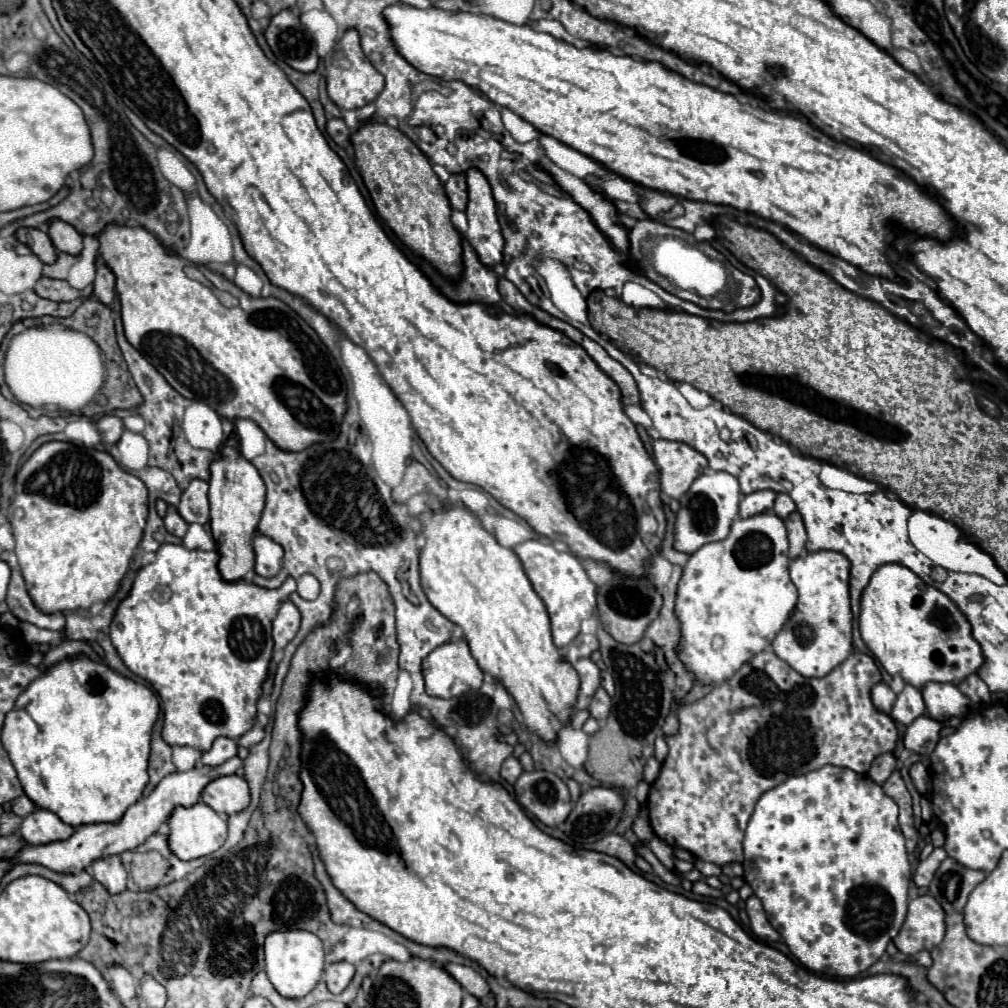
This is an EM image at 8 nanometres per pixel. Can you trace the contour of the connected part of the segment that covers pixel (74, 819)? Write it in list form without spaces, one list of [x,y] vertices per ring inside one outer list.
[[[78,656],[78,660],[62,660],[62,664],[46,668],[44,674],[30,682],[6,714],[2,744],[24,792],[36,806],[58,814],[62,822],[72,826],[116,822],[130,804],[142,798],[148,782],[150,736],[158,710],[158,700],[148,686],[124,678],[106,664]]]

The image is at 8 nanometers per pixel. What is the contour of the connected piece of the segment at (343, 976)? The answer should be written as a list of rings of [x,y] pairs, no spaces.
[[[336,962],[336,964],[328,964],[324,968],[324,976],[322,980],[326,982],[328,990],[332,994],[340,994],[354,978],[354,966],[348,962]]]

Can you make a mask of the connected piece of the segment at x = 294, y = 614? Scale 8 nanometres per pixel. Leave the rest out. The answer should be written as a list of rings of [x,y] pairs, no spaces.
[[[284,602],[278,610],[278,616],[272,622],[272,640],[274,650],[282,650],[298,632],[300,626],[300,612],[292,602]]]

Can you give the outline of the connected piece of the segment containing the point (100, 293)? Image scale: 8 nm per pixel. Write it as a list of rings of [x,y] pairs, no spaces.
[[[100,264],[98,270],[96,270],[96,280],[94,280],[94,292],[92,294],[106,306],[110,306],[112,300],[114,300],[114,274],[104,264]]]

